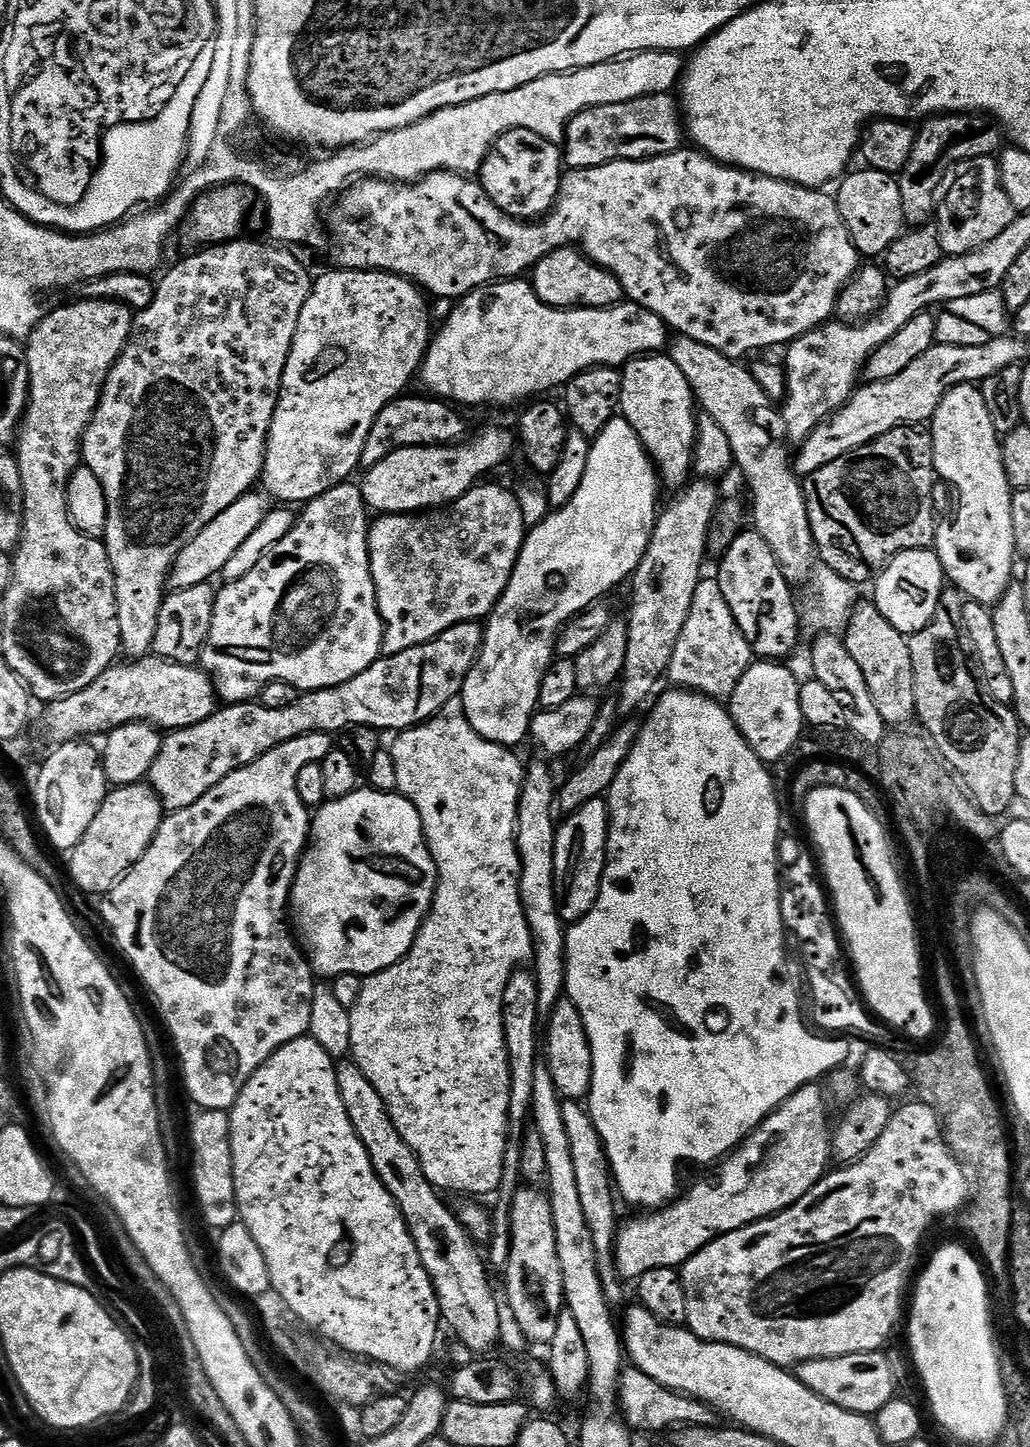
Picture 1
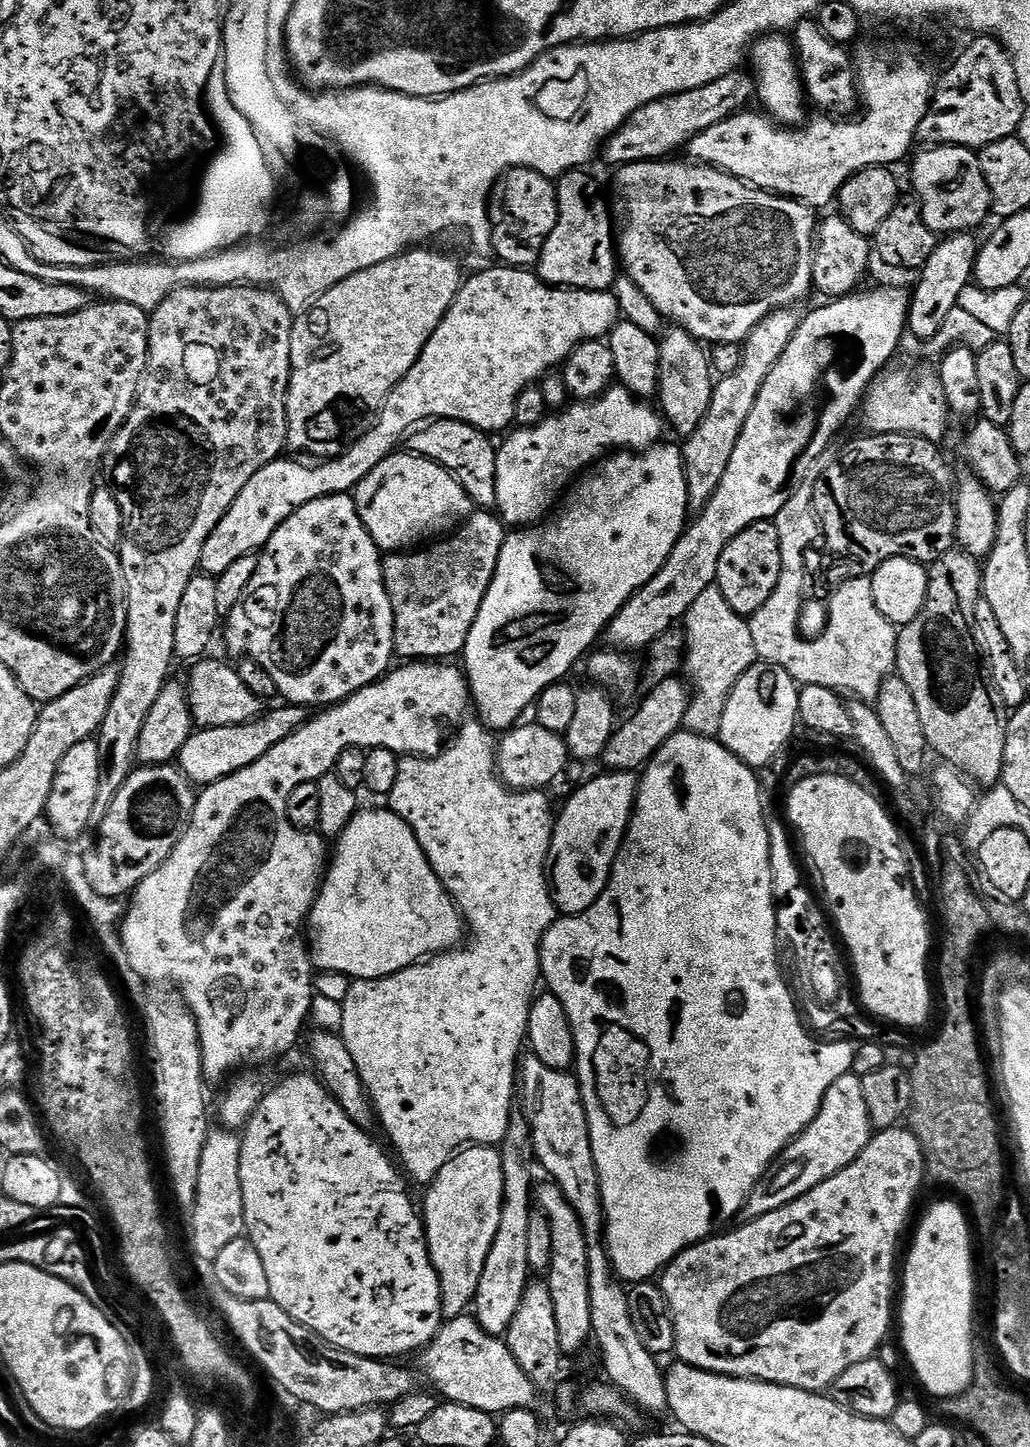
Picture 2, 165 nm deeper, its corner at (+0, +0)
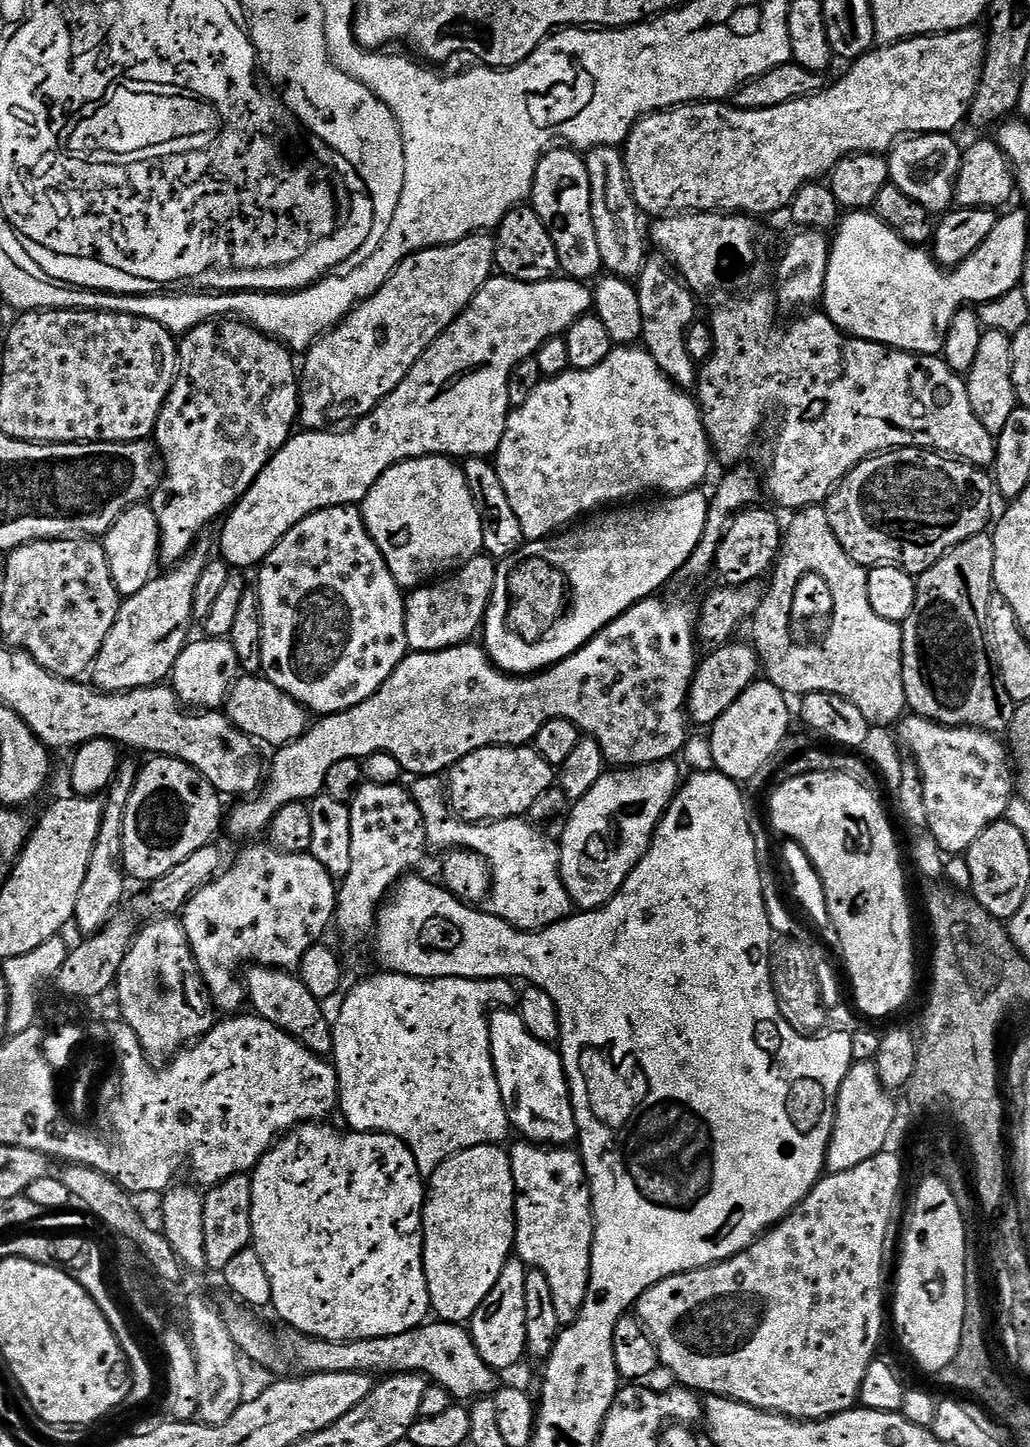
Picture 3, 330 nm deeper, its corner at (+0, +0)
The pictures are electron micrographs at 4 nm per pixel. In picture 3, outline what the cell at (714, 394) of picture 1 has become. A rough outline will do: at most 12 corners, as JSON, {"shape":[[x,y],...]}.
{"shape":[[619,147],[589,148],[605,273],[635,281],[648,253]]}

